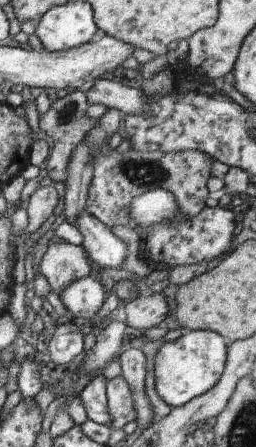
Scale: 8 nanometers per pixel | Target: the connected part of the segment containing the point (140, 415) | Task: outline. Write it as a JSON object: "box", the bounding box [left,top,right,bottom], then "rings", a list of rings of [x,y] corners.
{"box":[117,343,151,430],"rings":[[[136,343],[136,348],[131,347],[120,353],[117,360],[120,362],[120,374],[132,390],[135,421],[137,428],[143,430],[150,424],[151,412],[147,408],[147,397],[144,395],[143,378],[145,376],[145,356]]]}

